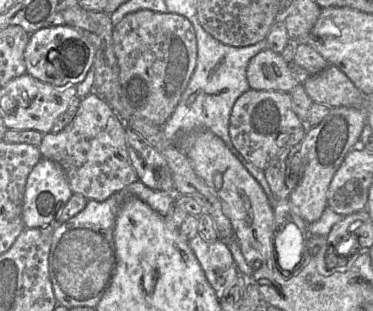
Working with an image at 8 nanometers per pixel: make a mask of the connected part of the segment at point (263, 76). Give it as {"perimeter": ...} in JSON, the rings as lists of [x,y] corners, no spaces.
{"perimeter":[[[270,49],[262,50],[250,60],[247,80],[251,89],[286,93],[299,84],[292,75],[289,64],[280,54]]]}

